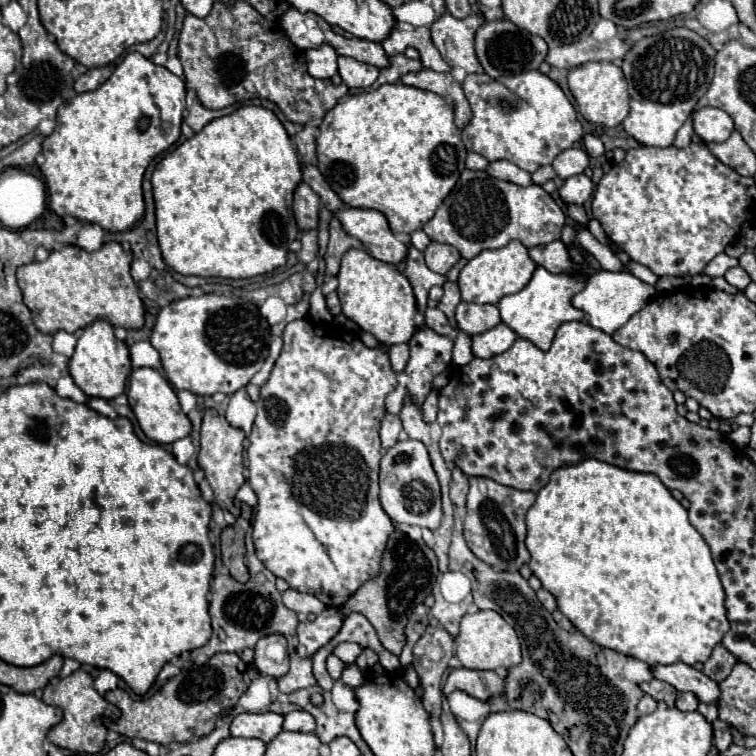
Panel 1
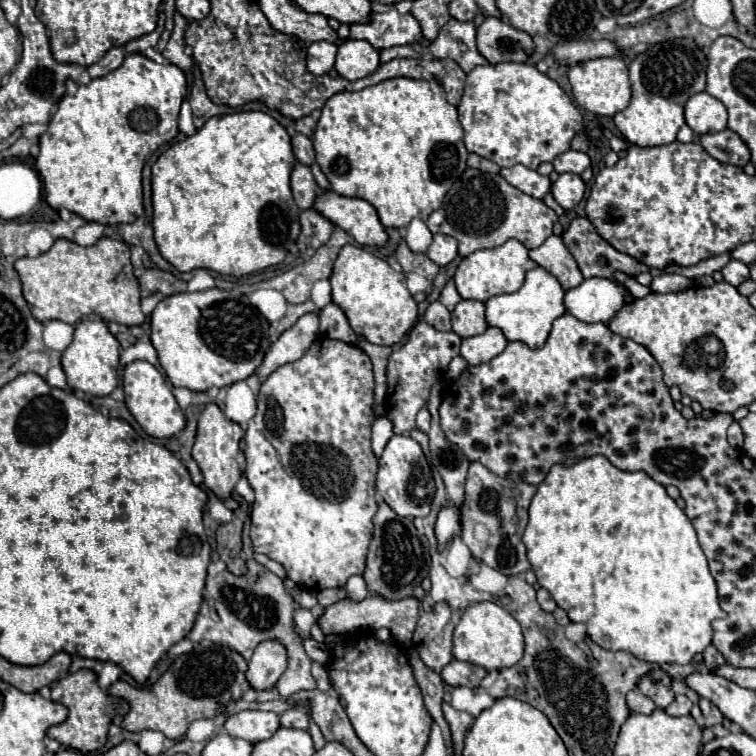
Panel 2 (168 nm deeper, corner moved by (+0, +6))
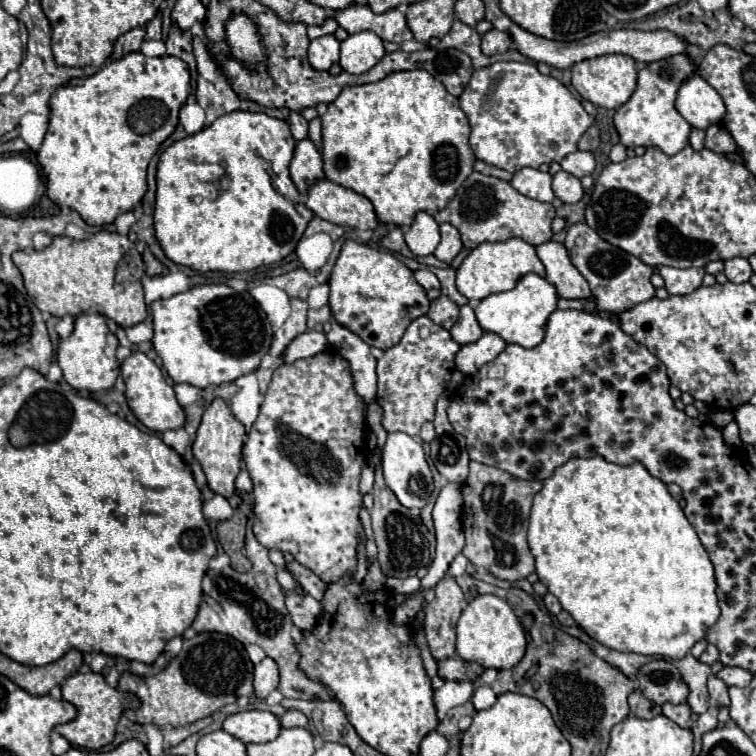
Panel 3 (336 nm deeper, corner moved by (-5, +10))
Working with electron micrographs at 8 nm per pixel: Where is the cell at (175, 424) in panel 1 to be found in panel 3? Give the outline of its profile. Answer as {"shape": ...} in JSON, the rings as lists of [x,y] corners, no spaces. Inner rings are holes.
{"shape":[[[133,352],[129,358],[125,358],[125,362],[121,364],[121,376],[125,378],[125,386],[127,386],[125,396],[127,396],[129,408],[133,400],[133,414],[149,430],[165,432],[165,430],[177,430],[185,424],[185,412],[179,406],[173,388],[165,382],[161,368],[153,360],[149,360],[143,352]]]}

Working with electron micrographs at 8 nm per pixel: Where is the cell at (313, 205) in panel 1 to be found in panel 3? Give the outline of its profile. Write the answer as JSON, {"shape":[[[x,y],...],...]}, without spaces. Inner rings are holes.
{"shape":[[[301,140],[295,146],[295,154],[291,160],[291,180],[297,186],[299,194],[305,196],[313,182],[325,178],[323,160],[311,140]]]}

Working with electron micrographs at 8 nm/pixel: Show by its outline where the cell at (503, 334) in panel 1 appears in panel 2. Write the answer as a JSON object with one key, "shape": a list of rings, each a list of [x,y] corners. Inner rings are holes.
{"shape":[[[488,328],[484,334],[464,338],[462,340],[462,348],[460,348],[460,356],[470,366],[478,366],[478,364],[490,362],[494,356],[504,352],[506,344],[508,344],[508,340],[504,338],[502,330]]]}

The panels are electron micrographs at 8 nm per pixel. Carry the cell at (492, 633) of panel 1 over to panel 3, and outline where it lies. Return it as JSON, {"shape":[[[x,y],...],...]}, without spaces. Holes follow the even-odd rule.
{"shape":[[[479,596],[463,610],[457,622],[457,654],[467,662],[479,662],[483,668],[513,668],[525,654],[525,632],[507,604],[497,596]]]}

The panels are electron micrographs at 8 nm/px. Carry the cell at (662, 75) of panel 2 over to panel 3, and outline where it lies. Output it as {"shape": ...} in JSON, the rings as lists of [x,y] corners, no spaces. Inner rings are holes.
{"shape":[[[675,54],[675,58],[665,58],[659,62],[647,64],[643,70],[639,70],[639,80],[633,96],[617,108],[613,122],[621,136],[621,144],[627,148],[637,146],[655,146],[663,150],[665,154],[677,154],[683,150],[683,146],[689,142],[691,126],[689,122],[677,112],[675,98],[679,92],[679,86],[689,80],[697,72],[695,62],[687,54]]]}

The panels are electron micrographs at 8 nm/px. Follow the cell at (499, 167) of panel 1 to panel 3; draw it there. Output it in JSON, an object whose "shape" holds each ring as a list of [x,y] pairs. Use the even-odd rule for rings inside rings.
{"shape":[[[523,168],[513,174],[511,186],[519,190],[521,194],[535,198],[539,202],[551,202],[555,198],[553,188],[551,188],[551,174],[541,172],[537,168]]]}

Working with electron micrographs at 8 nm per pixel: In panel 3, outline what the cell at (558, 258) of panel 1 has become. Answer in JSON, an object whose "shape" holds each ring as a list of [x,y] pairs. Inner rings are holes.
{"shape":[[[543,242],[537,246],[537,256],[543,262],[547,270],[547,280],[555,284],[557,294],[561,298],[587,298],[591,296],[591,290],[587,286],[587,280],[575,266],[571,266],[571,258],[567,254],[567,248],[561,242]]]}

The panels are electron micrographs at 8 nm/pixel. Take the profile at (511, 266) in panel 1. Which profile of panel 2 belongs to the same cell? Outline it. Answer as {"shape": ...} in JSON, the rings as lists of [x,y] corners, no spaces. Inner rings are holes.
{"shape":[[[508,240],[498,248],[492,250],[478,250],[470,256],[466,256],[460,264],[458,270],[454,274],[454,282],[456,282],[456,290],[464,300],[480,300],[486,302],[488,298],[496,296],[496,294],[508,294],[508,292],[516,292],[522,282],[524,282],[524,274],[528,270],[536,268],[536,262],[532,262],[528,258],[528,248],[518,242],[518,240]]]}

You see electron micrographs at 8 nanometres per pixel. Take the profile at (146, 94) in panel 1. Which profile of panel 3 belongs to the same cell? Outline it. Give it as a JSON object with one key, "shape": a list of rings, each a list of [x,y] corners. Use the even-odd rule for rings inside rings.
{"shape":[[[131,52],[121,60],[105,64],[97,74],[67,82],[51,96],[49,130],[37,152],[37,160],[45,174],[47,196],[81,214],[89,226],[111,224],[119,212],[133,210],[147,192],[147,164],[159,146],[175,132],[179,108],[192,93],[187,64],[175,56],[147,58],[141,52]]]}

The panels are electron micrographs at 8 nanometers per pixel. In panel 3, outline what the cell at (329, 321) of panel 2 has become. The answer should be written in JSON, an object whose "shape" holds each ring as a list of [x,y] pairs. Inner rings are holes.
{"shape":[[[331,322],[331,328],[327,332],[327,340],[337,352],[349,360],[353,378],[355,378],[355,390],[365,400],[371,402],[377,392],[377,374],[375,364],[377,360],[371,354],[371,346],[367,346],[355,332],[347,330],[339,322]]]}

